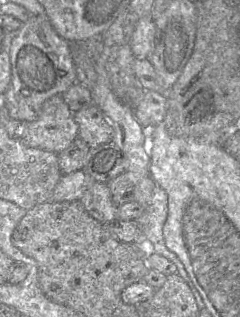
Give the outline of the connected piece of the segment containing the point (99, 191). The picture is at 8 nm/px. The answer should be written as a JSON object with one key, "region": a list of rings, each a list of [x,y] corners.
{"region":[[[93,181],[80,200],[85,210],[102,224],[118,218],[118,206],[112,201],[108,185]]]}

